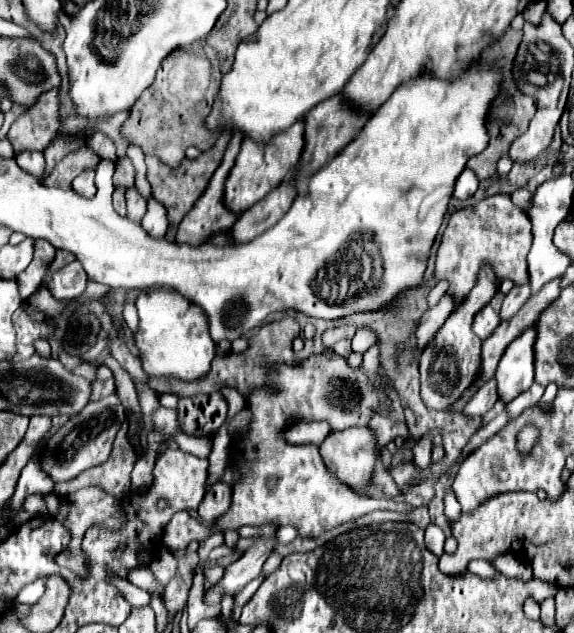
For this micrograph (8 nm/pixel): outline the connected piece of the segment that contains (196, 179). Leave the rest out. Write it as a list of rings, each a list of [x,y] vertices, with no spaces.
[[[218,139],[214,143],[214,147],[210,147],[208,151],[200,153],[200,157],[196,159],[183,159],[182,163],[176,167],[176,169],[170,169],[166,167],[160,159],[156,157],[146,157],[146,165],[148,165],[148,181],[152,185],[152,195],[156,201],[160,201],[164,207],[166,207],[166,213],[168,213],[168,221],[170,225],[178,225],[182,221],[182,217],[194,207],[194,203],[198,201],[198,197],[204,193],[212,173],[218,169],[220,161],[222,161],[222,155],[224,155],[224,149],[226,149],[226,139]]]

